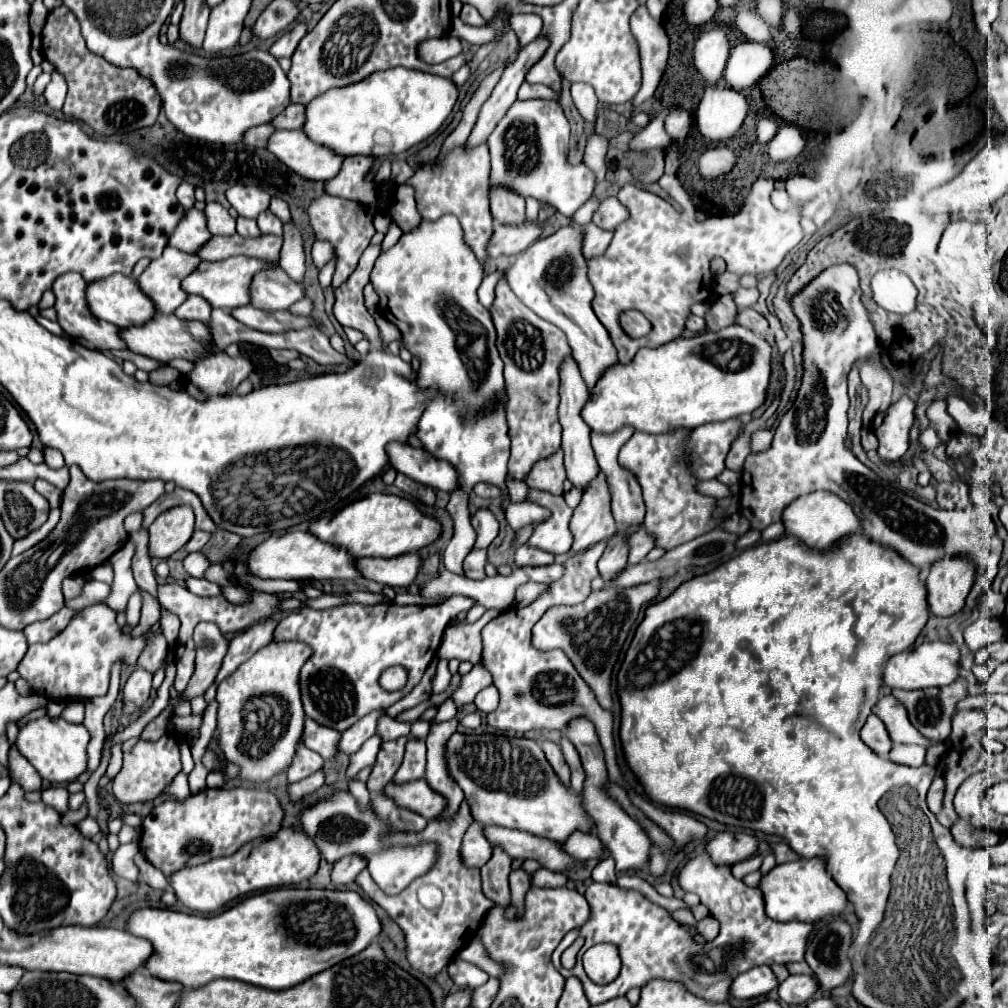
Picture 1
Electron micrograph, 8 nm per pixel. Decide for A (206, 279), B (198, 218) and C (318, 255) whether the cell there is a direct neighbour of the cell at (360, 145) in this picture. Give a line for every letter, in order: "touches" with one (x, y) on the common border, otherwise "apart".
A: apart
B: apart
C: apart

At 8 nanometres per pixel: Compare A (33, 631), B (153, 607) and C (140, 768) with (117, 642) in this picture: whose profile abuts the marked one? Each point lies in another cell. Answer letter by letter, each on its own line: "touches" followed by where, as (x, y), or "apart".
A: touches (55, 634)
B: touches (131, 636)
C: apart

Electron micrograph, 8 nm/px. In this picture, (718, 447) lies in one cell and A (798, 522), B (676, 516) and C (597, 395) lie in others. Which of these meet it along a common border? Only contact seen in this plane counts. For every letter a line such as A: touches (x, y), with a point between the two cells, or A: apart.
A: apart
B: touches (684, 462)
C: touches (714, 422)

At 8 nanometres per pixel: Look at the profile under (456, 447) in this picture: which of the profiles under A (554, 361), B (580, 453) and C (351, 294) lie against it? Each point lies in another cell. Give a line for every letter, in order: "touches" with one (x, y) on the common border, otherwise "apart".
A: touches (504, 388)
B: apart
C: touches (373, 267)

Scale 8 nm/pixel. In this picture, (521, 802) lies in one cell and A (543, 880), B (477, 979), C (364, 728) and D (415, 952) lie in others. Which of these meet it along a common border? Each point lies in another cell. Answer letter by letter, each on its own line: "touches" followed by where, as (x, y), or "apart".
A: apart
B: apart
C: apart
D: touches (469, 811)

